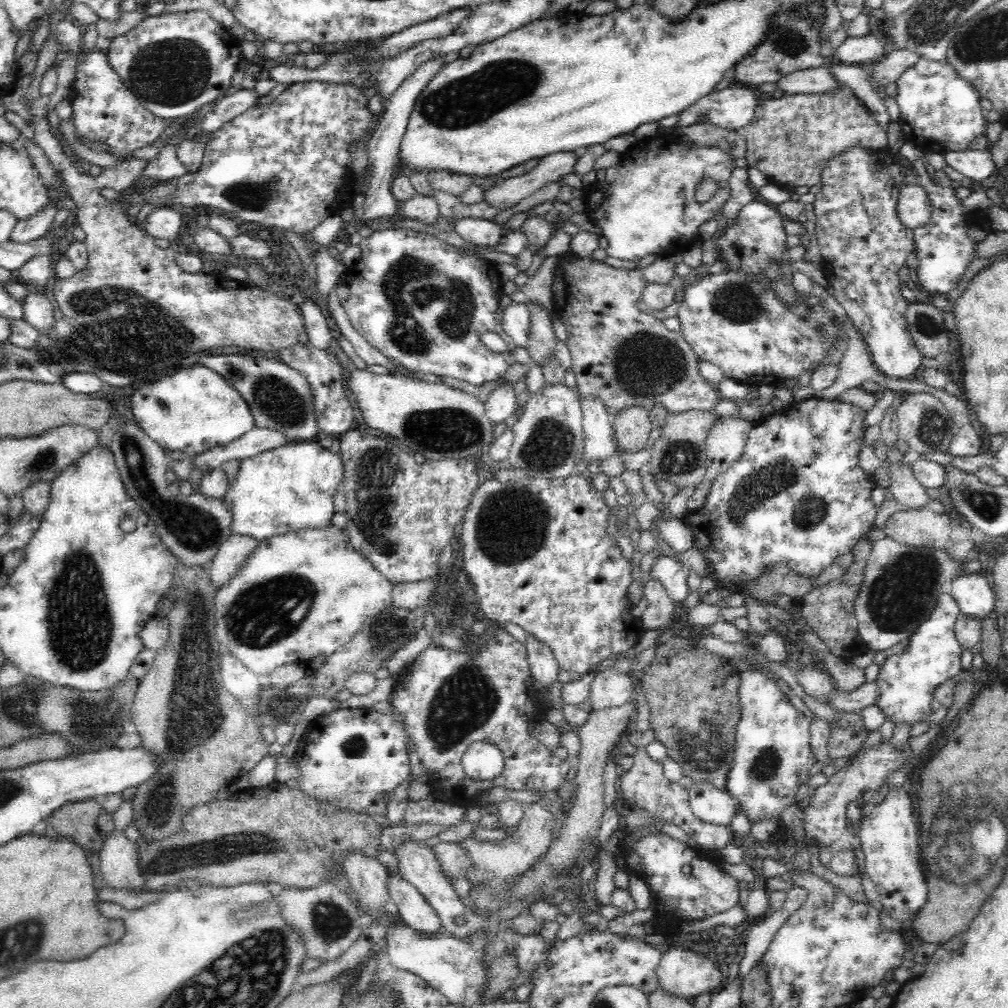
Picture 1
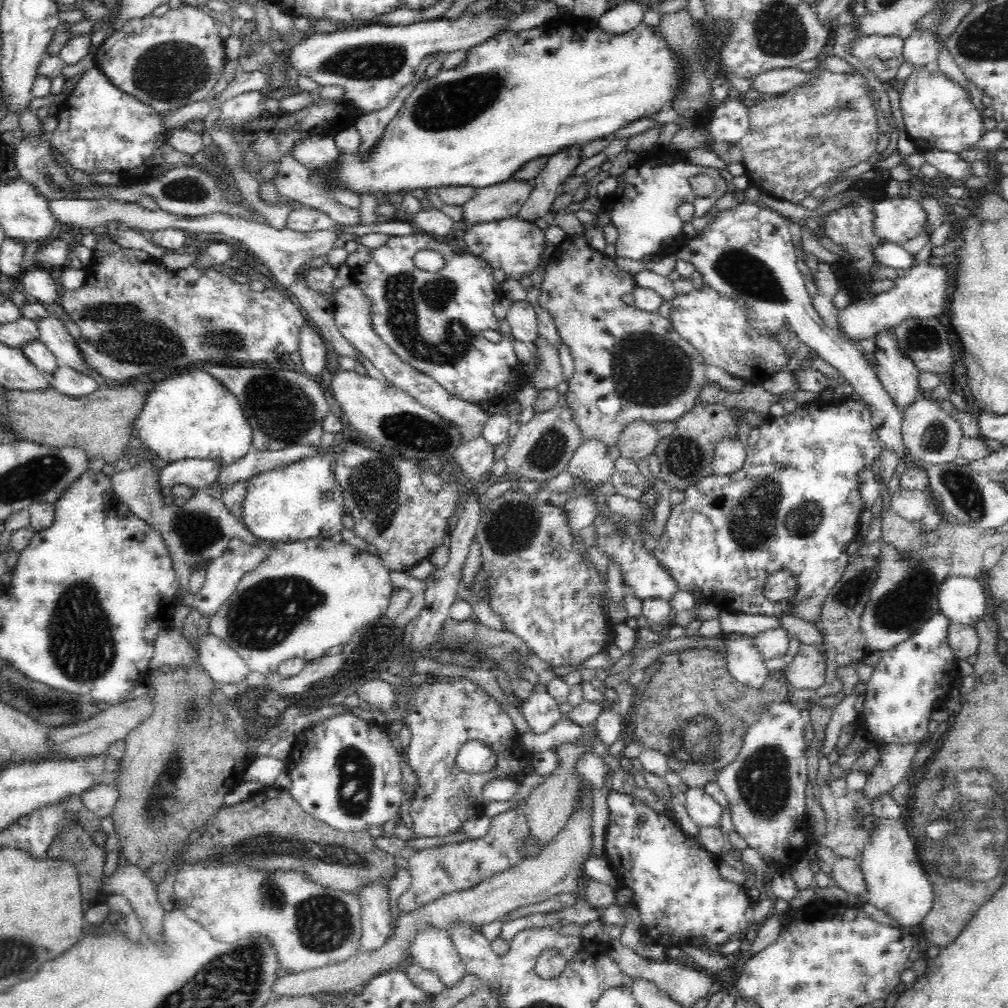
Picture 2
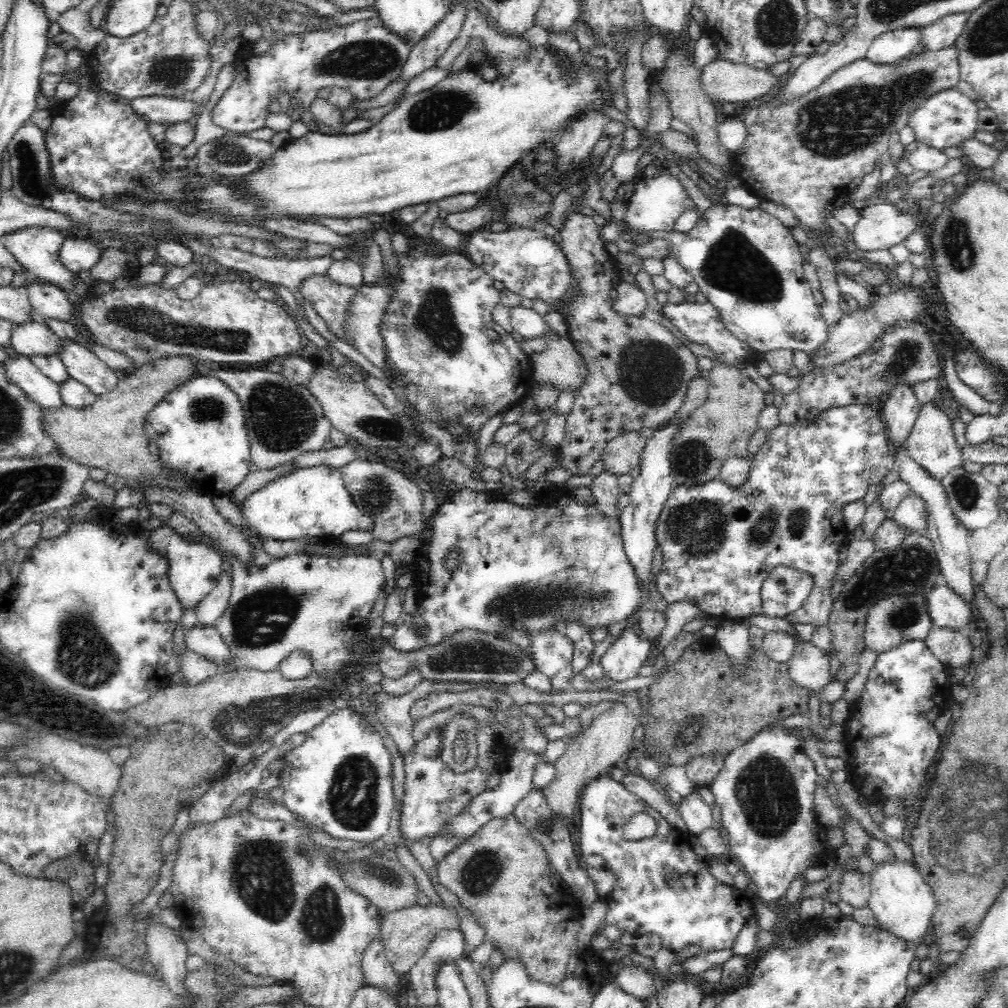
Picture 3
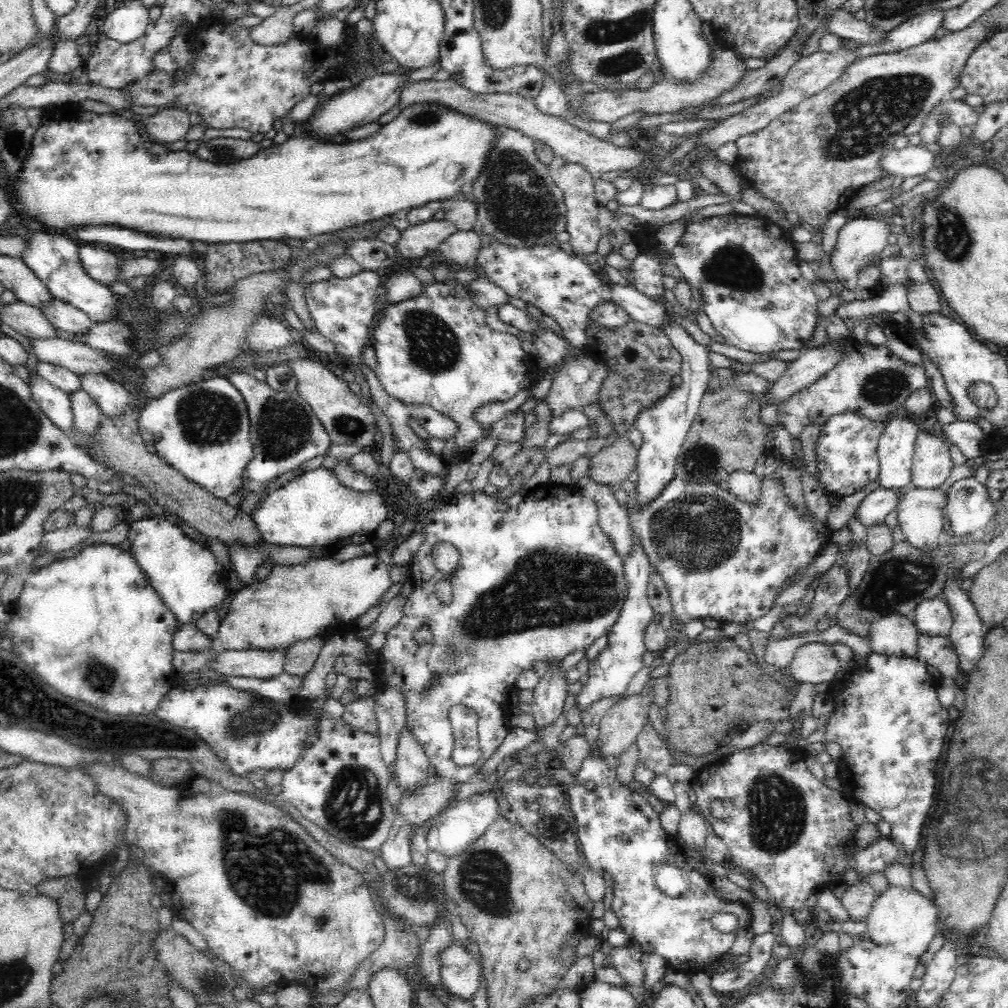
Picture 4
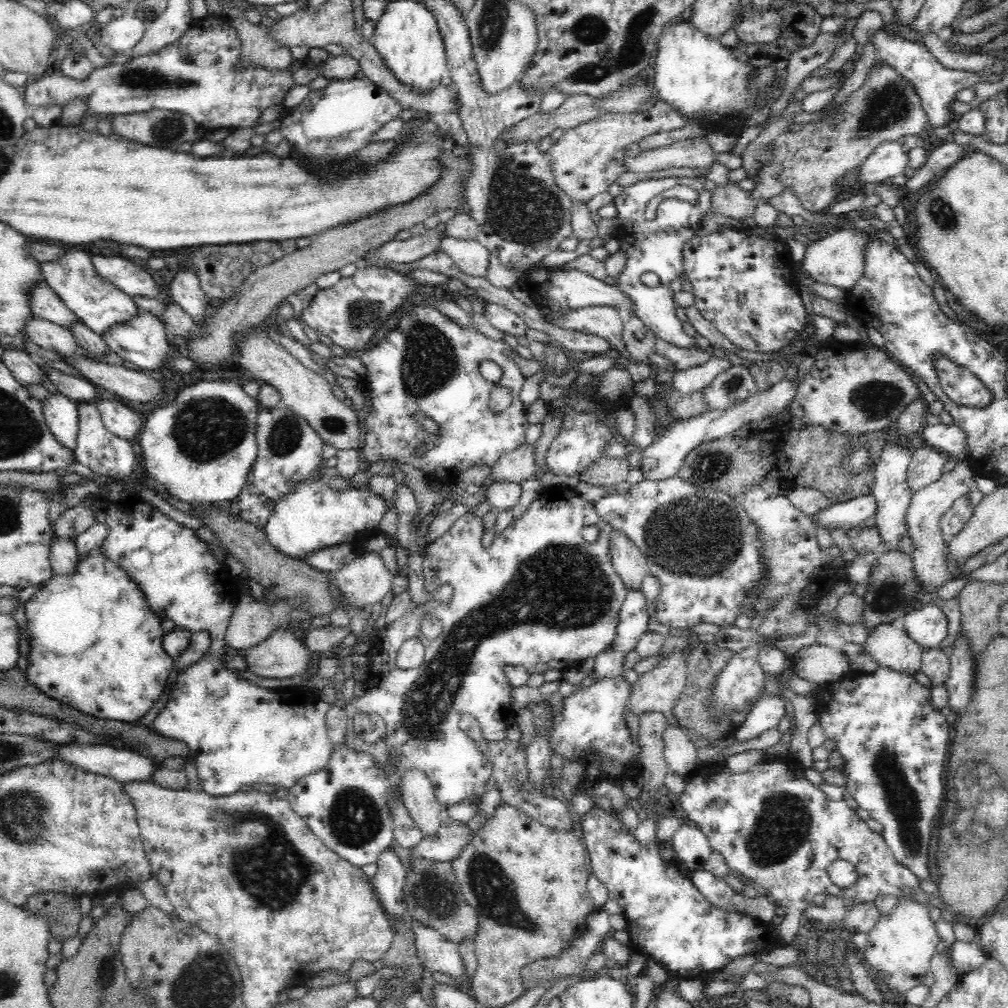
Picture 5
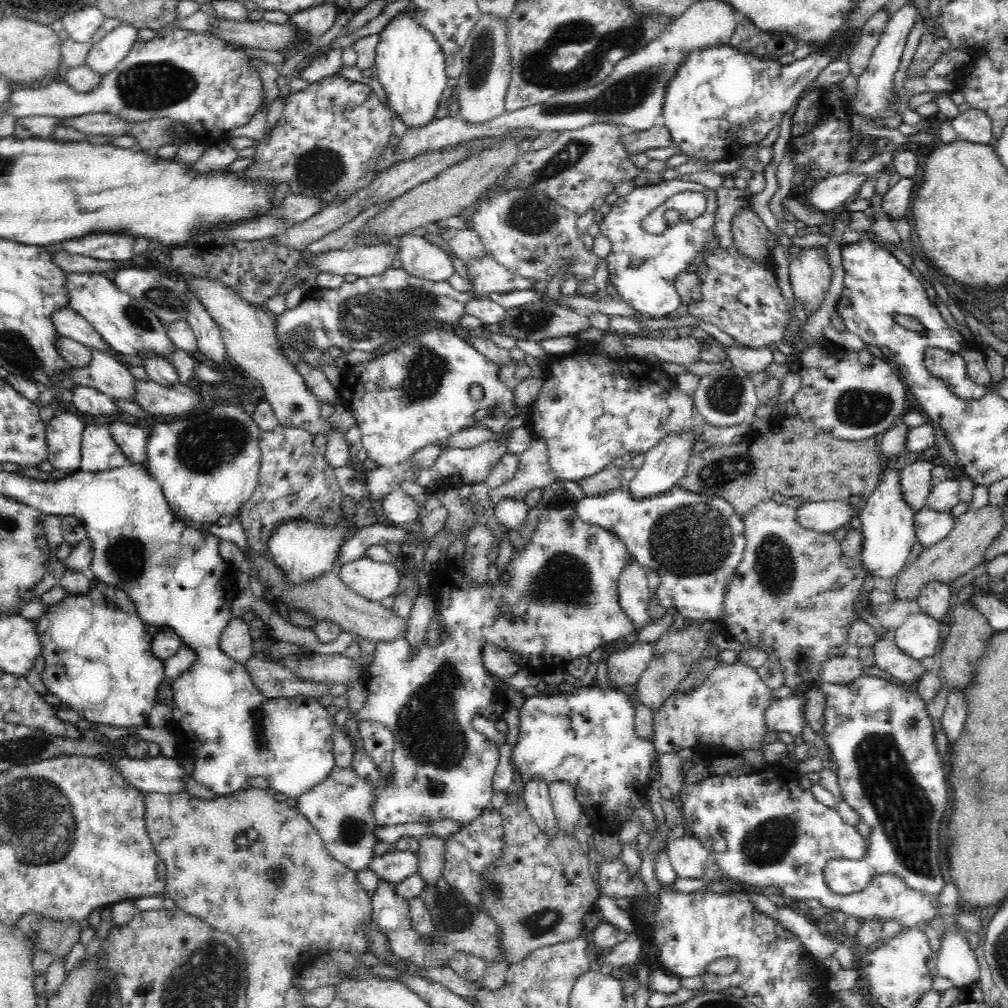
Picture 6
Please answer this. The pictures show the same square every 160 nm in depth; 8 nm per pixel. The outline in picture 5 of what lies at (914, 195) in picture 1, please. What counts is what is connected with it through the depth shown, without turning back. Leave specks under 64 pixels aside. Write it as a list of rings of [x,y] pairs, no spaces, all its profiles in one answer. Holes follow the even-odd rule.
[[[834,229],[834,234],[820,235],[816,241],[811,241],[806,246],[806,252],[797,264],[797,269],[814,282],[838,286],[838,288],[844,288],[848,293],[856,284],[856,280],[862,276],[866,240],[868,240],[866,232]]]

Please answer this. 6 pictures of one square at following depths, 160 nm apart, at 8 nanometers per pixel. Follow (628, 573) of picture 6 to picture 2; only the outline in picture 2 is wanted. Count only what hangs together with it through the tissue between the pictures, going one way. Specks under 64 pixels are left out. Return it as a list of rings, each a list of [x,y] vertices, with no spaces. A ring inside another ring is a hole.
[[[598,439],[584,441],[572,454],[566,471],[572,477],[580,477],[584,481],[596,485],[604,485],[611,481],[614,461],[606,451],[606,445]]]

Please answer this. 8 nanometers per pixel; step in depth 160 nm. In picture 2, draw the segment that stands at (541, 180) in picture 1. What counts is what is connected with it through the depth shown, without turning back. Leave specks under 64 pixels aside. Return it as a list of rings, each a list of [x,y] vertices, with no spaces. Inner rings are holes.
[[[512,179],[477,188],[472,198],[461,206],[460,220],[470,226],[516,217],[532,192],[534,183],[535,179],[521,180],[521,182],[518,182],[518,179]]]

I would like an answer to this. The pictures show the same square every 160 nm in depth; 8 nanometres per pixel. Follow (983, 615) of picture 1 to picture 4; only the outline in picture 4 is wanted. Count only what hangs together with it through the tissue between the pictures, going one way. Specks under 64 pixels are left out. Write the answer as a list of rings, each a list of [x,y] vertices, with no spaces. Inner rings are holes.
[[[942,597],[920,602],[911,618],[919,635],[948,637],[953,624],[951,610]]]

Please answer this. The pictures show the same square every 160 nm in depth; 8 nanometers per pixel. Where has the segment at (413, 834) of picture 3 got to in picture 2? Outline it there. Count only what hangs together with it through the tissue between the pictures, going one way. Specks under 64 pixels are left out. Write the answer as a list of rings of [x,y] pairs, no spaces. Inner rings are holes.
[[[444,678],[436,684],[422,684],[416,694],[410,696],[410,714],[406,718],[406,726],[412,732],[412,738],[407,746],[407,762],[416,775],[414,794],[410,800],[410,818],[412,818],[412,831],[416,838],[434,838],[460,832],[460,828],[470,818],[482,812],[486,801],[483,796],[483,786],[494,778],[512,778],[522,782],[526,776],[532,774],[532,762],[528,760],[528,751],[524,750],[518,742],[516,728],[508,714],[502,712],[502,706],[496,704],[492,696],[488,696],[482,688],[474,686],[468,678]],[[470,740],[482,741],[496,754],[496,764],[492,769],[482,774],[467,774],[456,766],[456,752],[462,744]]]

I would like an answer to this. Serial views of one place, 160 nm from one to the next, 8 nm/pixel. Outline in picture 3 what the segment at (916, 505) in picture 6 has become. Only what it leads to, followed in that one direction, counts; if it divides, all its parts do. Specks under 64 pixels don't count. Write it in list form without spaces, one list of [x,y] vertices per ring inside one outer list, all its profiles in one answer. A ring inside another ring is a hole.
[[[933,403],[921,406],[918,420],[916,420],[910,436],[907,438],[907,446],[904,453],[912,458],[928,476],[939,482],[942,482],[954,468],[963,465],[960,449],[958,449],[958,445],[956,445],[956,440],[954,439],[954,433],[952,433],[952,422]]]

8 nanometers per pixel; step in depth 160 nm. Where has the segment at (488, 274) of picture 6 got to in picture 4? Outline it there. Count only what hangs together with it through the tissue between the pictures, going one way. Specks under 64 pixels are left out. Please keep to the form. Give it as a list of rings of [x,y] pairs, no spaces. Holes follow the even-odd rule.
[[[456,231],[439,246],[437,256],[458,268],[476,269],[477,254],[481,249],[480,237],[474,231]]]

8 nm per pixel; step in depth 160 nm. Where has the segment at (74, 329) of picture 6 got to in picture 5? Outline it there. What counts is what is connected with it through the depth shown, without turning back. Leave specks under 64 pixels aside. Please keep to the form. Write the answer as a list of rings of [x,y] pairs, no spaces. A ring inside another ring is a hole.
[[[40,283],[31,292],[30,308],[34,316],[71,330],[71,326],[82,323],[47,283]]]

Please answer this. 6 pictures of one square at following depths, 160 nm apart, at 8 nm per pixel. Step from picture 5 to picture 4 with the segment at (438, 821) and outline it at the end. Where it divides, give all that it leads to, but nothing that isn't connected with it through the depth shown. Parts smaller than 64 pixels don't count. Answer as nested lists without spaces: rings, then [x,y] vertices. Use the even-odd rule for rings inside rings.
[[[406,728],[401,732],[394,767],[399,787],[404,792],[417,791],[422,784],[425,784],[432,772],[429,758],[418,745],[416,737]]]

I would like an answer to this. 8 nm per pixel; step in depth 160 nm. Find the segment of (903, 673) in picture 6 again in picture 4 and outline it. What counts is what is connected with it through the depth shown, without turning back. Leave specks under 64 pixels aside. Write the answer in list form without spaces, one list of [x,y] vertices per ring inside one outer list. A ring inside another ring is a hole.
[[[890,614],[872,622],[868,645],[872,653],[915,659],[918,639],[918,629],[911,617]]]

